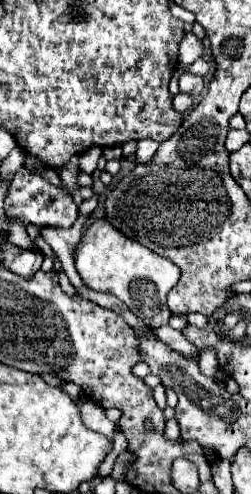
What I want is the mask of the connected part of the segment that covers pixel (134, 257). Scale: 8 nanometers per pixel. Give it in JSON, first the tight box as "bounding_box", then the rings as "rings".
{"bounding_box":[76,219,180,329],"rings":[[[98,219],[88,227],[76,251],[76,269],[88,289],[116,295],[150,329],[168,323],[172,313],[166,305],[166,295],[176,285],[180,269],[172,261],[112,229],[108,221]]]}

